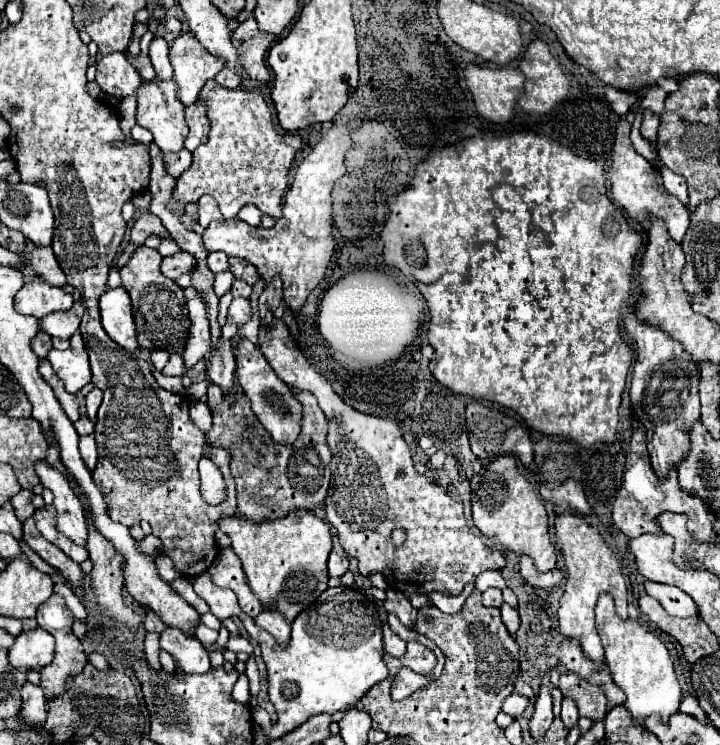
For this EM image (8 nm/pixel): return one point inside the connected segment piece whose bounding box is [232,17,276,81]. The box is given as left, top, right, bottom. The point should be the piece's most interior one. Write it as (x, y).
(252, 44)

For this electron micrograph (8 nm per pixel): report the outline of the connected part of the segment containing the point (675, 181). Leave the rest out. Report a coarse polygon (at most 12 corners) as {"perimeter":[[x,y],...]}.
{"perimeter":[[660,167],[664,187],[688,207],[686,179]]}

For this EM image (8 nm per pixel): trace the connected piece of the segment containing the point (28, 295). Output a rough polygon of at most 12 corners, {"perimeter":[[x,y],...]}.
{"perimeter":[[42,277],[26,283],[14,299],[18,313],[42,319],[68,311],[70,293]]}

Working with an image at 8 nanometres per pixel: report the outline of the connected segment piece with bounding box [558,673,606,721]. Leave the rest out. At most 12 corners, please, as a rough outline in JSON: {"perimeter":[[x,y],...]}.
{"perimeter":[[574,673],[558,689],[578,703],[579,715],[606,716],[606,695]]}

